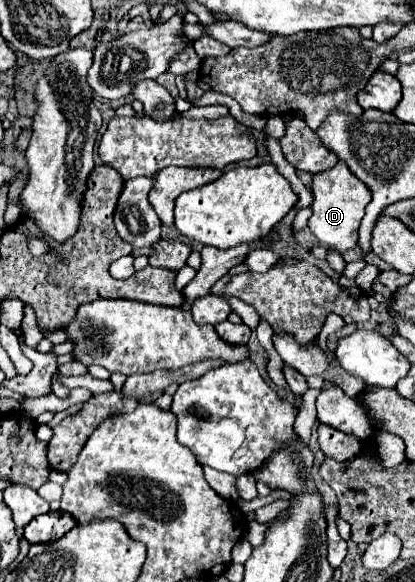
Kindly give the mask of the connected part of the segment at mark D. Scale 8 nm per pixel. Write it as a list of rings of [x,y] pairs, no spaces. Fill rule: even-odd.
[[[338,162],[332,170],[314,176],[314,206],[308,220],[310,232],[330,250],[344,254],[358,246],[358,226],[364,216],[364,208],[370,202],[370,190],[360,182],[344,162]]]

